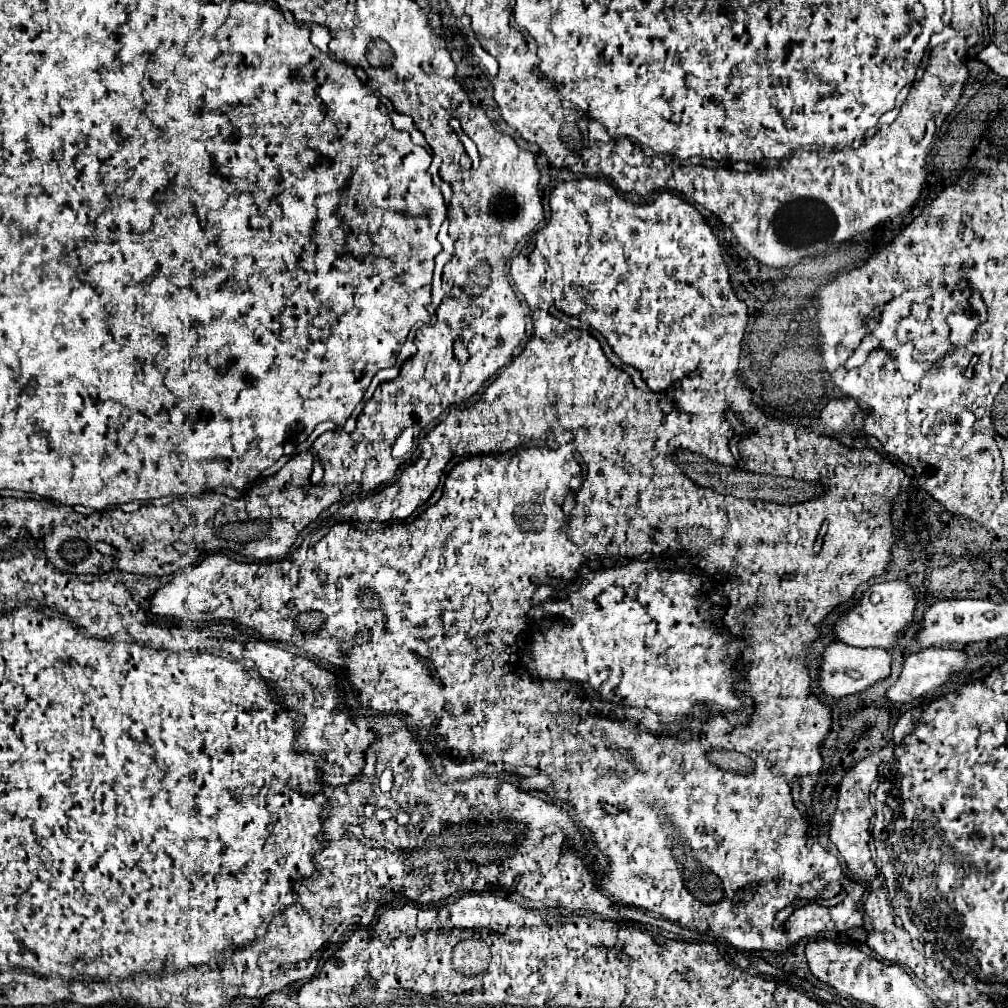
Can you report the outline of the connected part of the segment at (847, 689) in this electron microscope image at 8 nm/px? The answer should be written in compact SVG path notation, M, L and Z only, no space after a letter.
M831 641L831 643L825 645L825 651L821 655L819 687L825 695L839 699L839 697L845 697L845 695L865 691L875 681L885 679L889 675L889 671L891 671L891 655L885 649L879 649L879 647L857 649L857 647L845 645L841 641Z

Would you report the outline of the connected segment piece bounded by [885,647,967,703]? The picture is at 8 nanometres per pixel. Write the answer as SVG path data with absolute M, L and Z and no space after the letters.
M921 649L911 653L901 669L899 679L887 689L885 697L893 703L909 703L923 693L941 687L951 673L965 667L965 653L953 649Z

